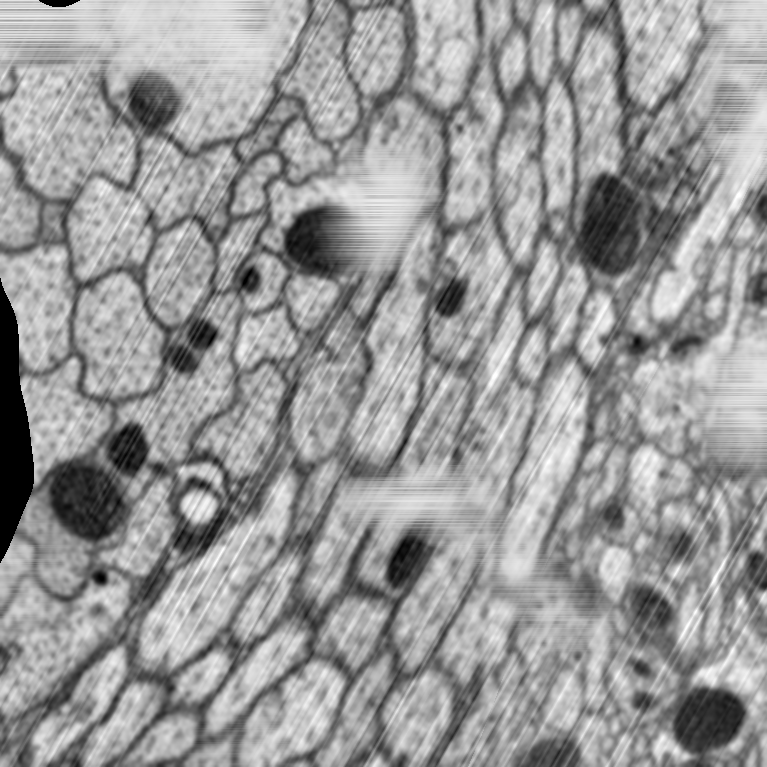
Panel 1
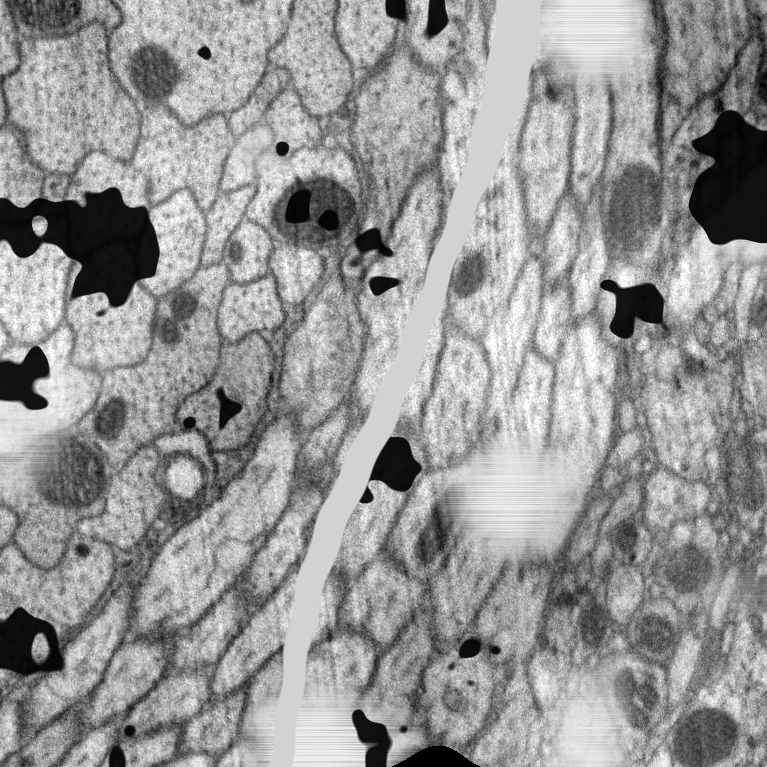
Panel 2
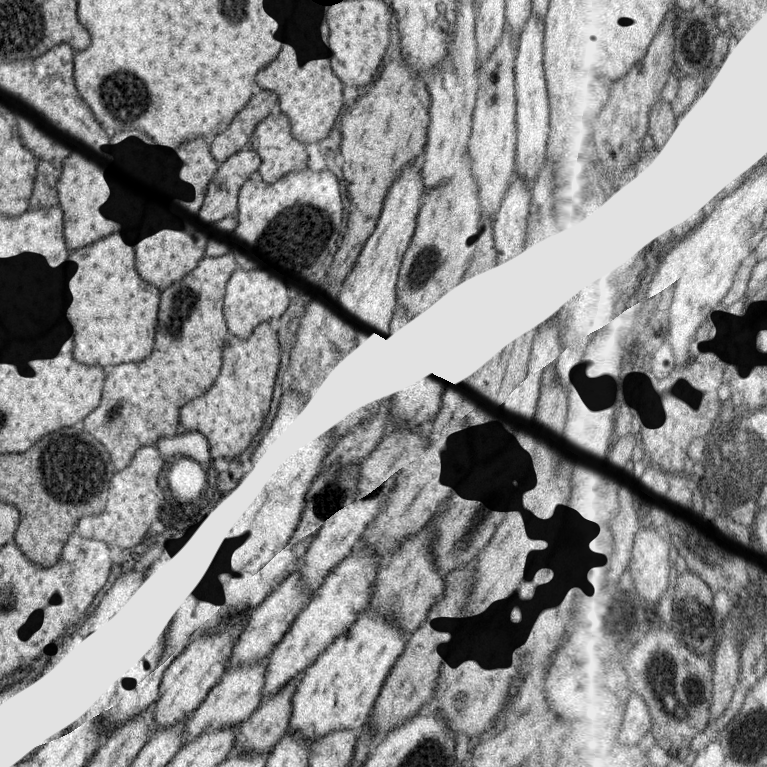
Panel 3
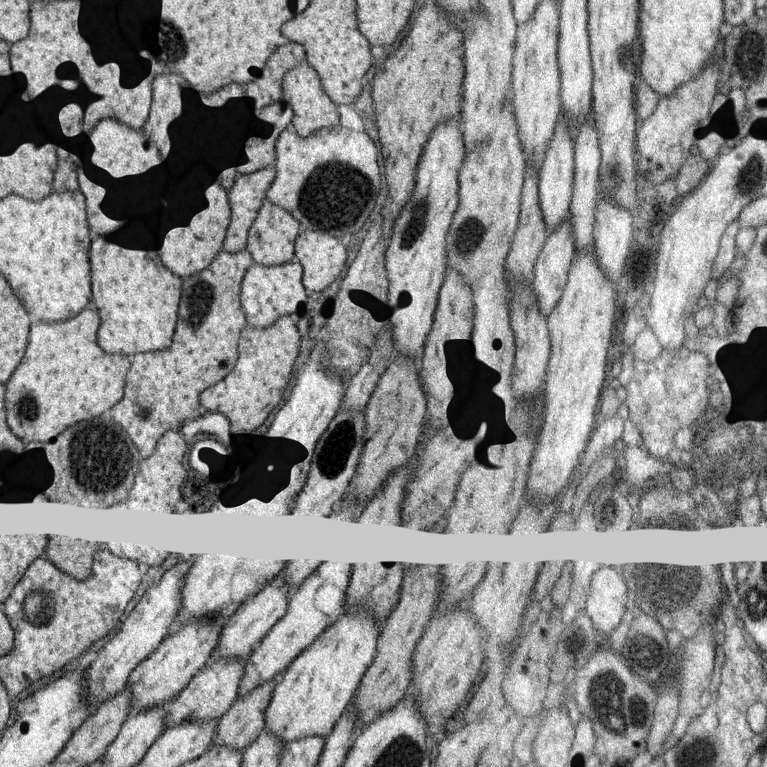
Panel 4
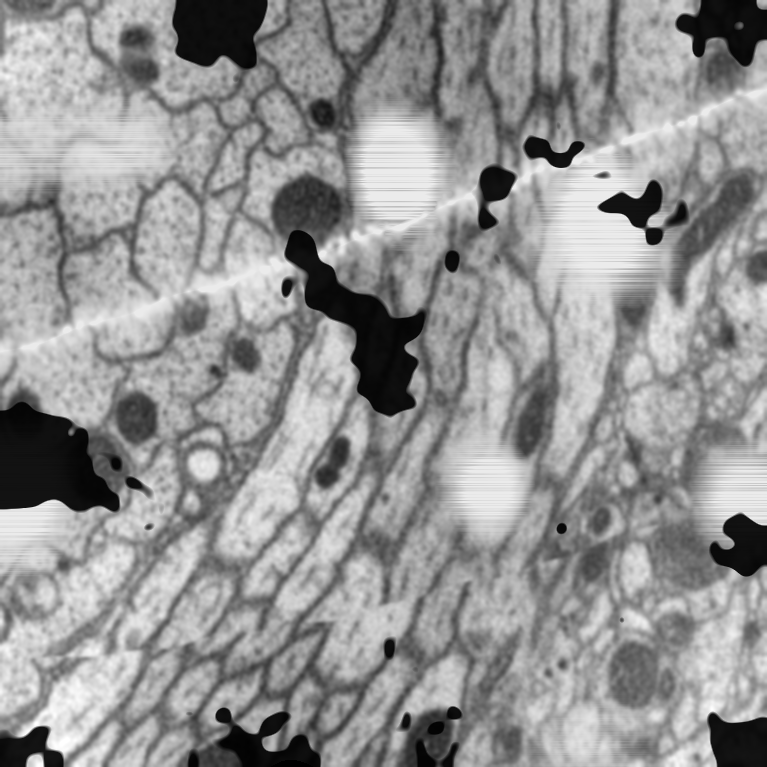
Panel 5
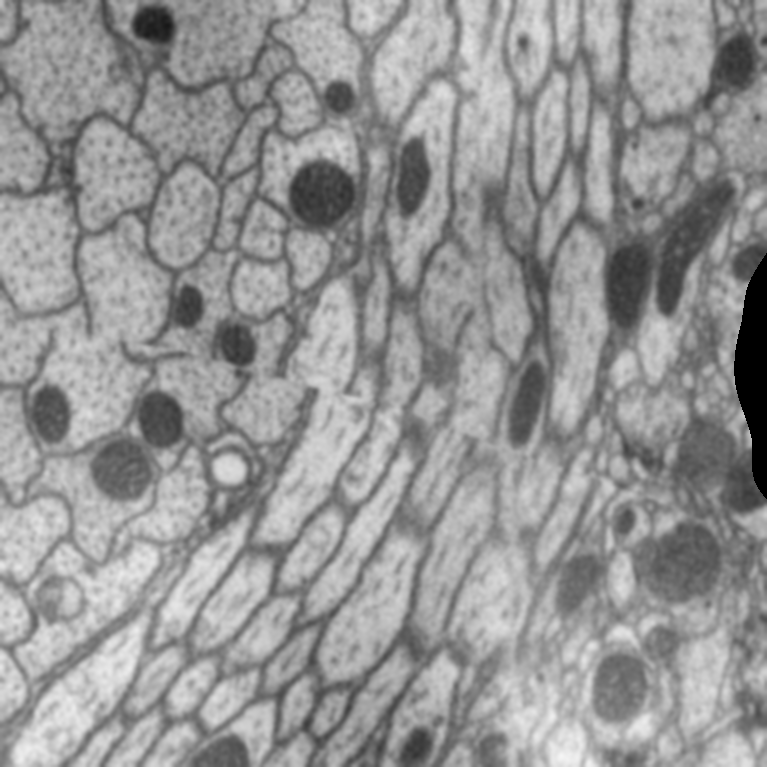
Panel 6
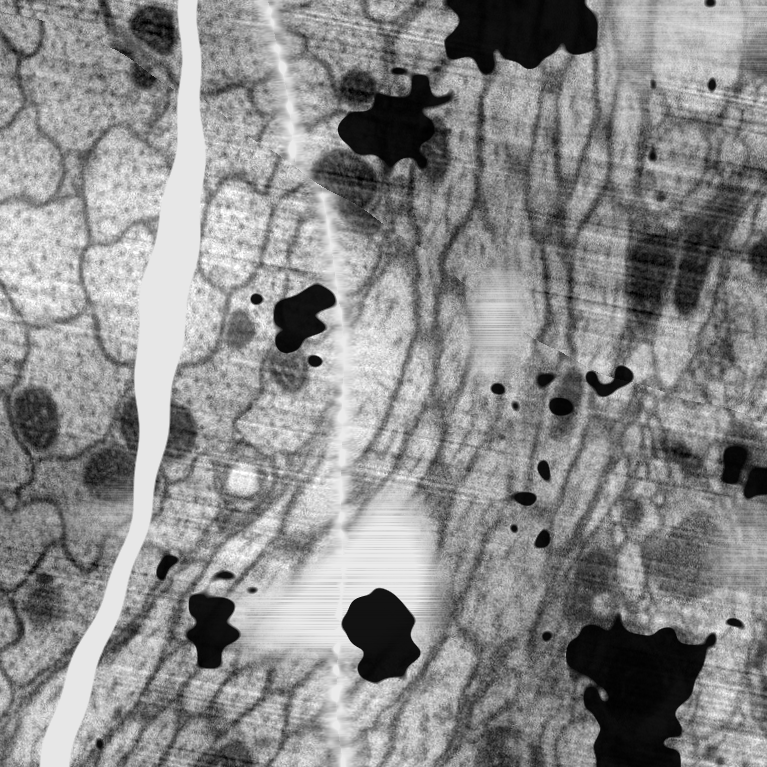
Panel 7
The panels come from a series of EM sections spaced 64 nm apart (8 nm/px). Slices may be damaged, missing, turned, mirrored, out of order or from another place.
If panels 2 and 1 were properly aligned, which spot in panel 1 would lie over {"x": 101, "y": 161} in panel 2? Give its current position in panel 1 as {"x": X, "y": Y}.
{"x": 101, "y": 182}

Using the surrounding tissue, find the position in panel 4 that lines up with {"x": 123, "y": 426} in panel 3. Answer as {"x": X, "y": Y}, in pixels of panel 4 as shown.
{"x": 145, "y": 416}

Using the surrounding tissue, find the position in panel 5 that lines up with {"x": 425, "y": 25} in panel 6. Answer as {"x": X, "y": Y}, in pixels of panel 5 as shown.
{"x": 412, "y": 38}

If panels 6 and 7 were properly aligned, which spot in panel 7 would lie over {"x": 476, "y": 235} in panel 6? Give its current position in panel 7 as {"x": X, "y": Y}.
{"x": 498, "y": 228}

